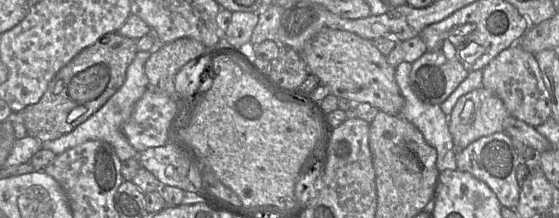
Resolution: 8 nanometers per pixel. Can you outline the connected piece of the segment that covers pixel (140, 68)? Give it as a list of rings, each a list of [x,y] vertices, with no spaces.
[[[150,29],[148,35],[153,38],[153,45],[151,49],[148,51],[137,52],[134,60],[127,68],[126,77],[122,86],[107,100],[107,102],[101,108],[99,108],[84,122],[79,124],[74,130],[57,139],[42,142],[43,149],[51,150],[56,155],[59,155],[66,150],[86,141],[100,140],[111,144],[121,161],[125,161],[130,158],[136,158],[138,156],[138,152],[131,146],[128,139],[123,134],[122,125],[129,119],[136,102],[147,90],[148,78],[144,71],[146,61],[151,56],[151,54],[158,51],[164,45],[159,39],[159,36],[155,30]]]

